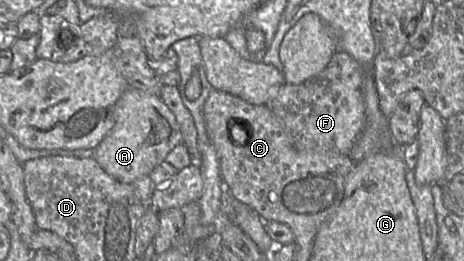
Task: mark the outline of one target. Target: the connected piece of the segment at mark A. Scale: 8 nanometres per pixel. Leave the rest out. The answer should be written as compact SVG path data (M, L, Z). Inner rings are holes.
M128 87L115 105L114 125L94 149L93 158L114 179L132 184L140 177L149 176L179 144L183 144L180 127L160 95Z

